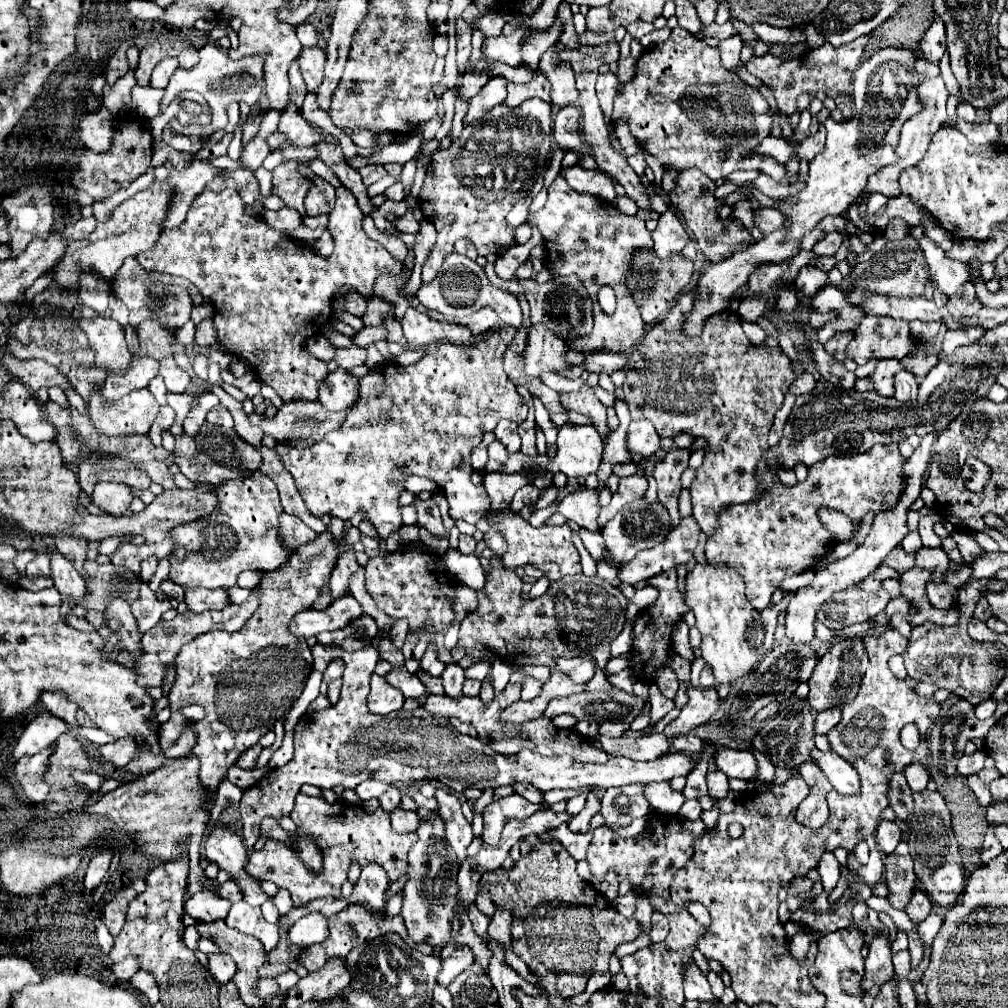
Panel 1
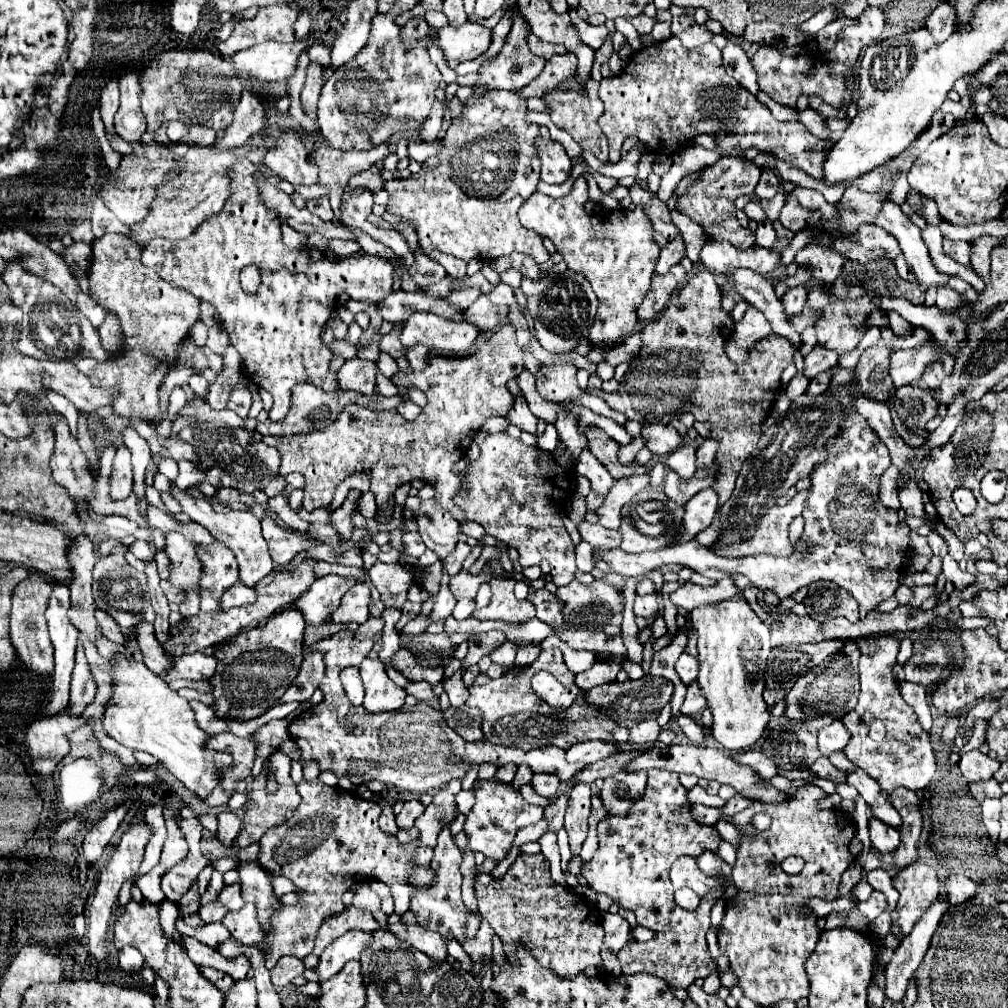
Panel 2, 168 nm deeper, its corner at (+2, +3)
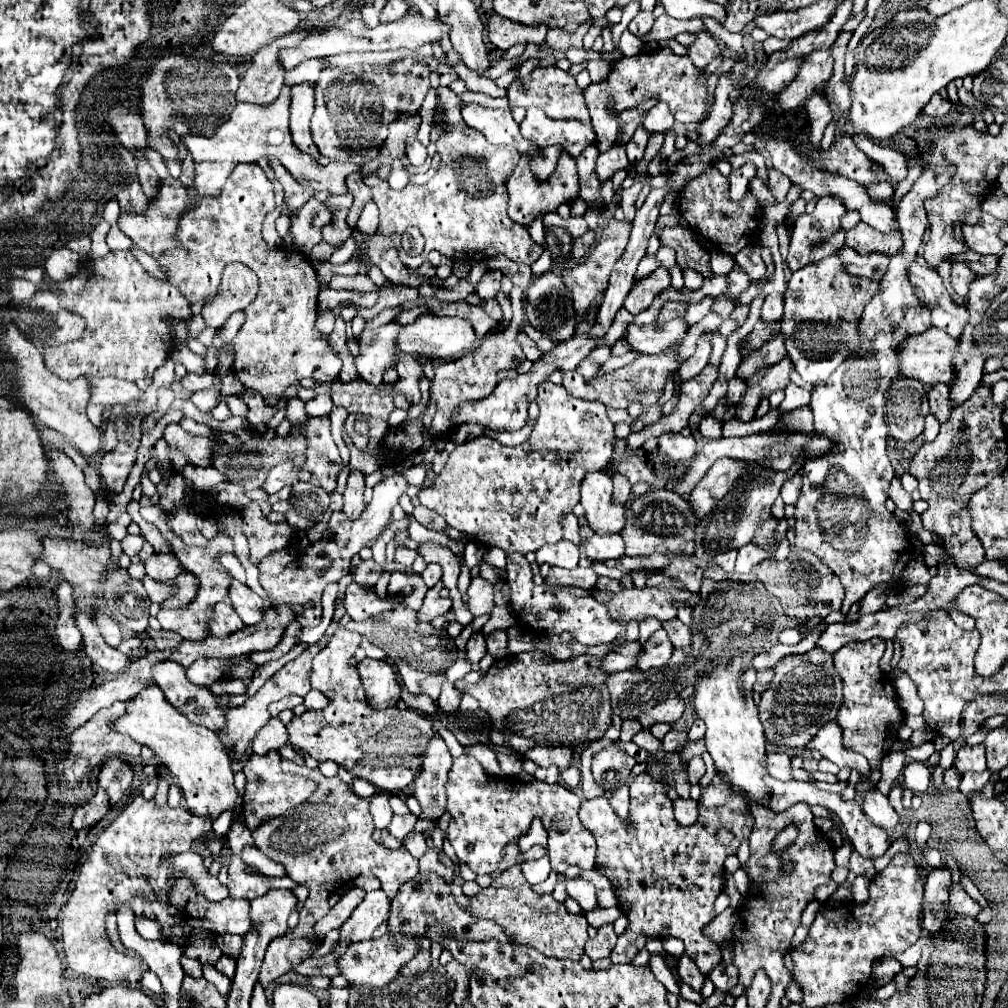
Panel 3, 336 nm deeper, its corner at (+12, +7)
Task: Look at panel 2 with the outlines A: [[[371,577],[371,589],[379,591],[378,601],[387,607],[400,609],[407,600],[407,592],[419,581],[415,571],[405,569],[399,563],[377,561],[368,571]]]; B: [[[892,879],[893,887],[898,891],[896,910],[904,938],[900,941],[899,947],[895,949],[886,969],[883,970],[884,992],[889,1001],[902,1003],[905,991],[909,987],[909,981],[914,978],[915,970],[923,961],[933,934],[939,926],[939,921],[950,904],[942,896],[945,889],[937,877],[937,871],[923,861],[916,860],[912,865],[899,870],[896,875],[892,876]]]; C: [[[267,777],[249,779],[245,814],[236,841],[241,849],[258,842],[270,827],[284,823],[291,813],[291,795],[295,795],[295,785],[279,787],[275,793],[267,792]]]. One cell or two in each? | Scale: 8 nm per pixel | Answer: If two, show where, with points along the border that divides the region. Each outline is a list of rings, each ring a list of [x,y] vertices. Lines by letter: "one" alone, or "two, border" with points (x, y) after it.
A: one
B: two, border (941, 896), (925, 911), (912, 929), (904, 936)
C: one

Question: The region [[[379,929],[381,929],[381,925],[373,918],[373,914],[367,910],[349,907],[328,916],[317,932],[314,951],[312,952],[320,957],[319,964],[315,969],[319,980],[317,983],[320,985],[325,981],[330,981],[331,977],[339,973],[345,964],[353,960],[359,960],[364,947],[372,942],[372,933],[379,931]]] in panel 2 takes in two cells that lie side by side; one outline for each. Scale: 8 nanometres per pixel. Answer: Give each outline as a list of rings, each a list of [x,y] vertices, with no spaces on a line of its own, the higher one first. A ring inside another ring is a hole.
[[[353,907],[344,908],[338,913],[332,913],[323,921],[314,941],[314,951],[320,957],[327,946],[339,937],[351,931],[363,931],[372,934],[379,931],[381,925],[373,918],[370,911]]]
[[[351,931],[331,942],[331,945],[324,949],[319,958],[317,971],[320,985],[330,981],[343,969],[344,965],[353,960],[359,960],[364,947],[372,942],[372,934],[363,931]]]

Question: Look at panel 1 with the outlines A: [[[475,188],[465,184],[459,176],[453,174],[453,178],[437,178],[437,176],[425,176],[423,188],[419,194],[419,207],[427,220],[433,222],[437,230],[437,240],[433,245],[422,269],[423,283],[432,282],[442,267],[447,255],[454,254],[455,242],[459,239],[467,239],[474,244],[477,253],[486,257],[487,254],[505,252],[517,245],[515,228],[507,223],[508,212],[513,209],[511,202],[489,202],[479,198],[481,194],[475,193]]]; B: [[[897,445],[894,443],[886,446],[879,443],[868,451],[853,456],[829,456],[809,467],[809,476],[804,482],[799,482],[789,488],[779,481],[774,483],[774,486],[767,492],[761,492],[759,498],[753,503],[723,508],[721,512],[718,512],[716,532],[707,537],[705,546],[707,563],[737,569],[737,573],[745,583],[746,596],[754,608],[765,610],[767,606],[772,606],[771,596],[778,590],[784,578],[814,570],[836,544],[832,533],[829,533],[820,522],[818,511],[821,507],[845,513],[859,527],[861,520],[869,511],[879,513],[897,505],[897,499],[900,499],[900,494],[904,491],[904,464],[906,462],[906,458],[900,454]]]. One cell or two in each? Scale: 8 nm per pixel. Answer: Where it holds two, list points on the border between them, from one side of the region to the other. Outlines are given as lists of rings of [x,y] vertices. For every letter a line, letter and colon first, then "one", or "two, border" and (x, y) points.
A: one
B: one

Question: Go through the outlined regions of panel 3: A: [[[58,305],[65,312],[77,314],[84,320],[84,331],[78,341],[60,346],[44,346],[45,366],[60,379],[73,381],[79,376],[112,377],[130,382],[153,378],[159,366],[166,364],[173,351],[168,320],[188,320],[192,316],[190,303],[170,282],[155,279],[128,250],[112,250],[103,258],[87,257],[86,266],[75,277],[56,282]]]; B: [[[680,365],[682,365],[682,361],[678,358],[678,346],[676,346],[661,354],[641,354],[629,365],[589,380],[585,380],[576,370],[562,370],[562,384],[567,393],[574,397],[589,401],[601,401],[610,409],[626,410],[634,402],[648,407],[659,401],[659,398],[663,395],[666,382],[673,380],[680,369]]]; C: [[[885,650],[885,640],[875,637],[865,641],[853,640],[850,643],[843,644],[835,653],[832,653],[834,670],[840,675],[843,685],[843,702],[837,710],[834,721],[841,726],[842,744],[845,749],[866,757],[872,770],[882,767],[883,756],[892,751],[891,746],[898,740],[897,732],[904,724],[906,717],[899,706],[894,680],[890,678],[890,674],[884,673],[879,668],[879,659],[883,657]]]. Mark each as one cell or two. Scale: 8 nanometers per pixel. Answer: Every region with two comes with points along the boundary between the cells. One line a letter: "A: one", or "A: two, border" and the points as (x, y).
A: one
B: one
C: one

